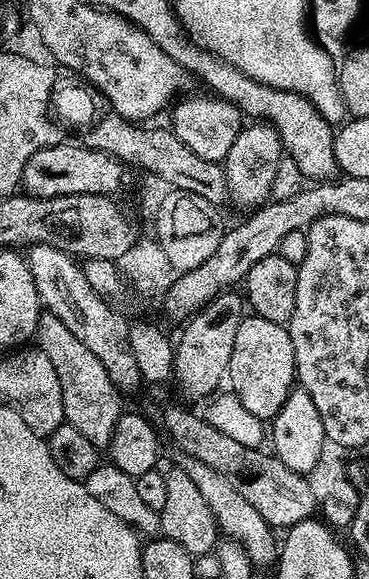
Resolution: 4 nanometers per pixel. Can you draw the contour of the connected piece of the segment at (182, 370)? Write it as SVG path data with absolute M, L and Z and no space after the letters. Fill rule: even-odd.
M224 292L218 294L209 304L205 304L197 313L186 319L183 335L175 347L175 369L173 371L174 381L179 381L179 386L191 398L203 398L214 395L220 389L219 381L227 378L229 360L233 356L233 340L237 340L237 328L243 323L245 317L245 298L239 292Z

